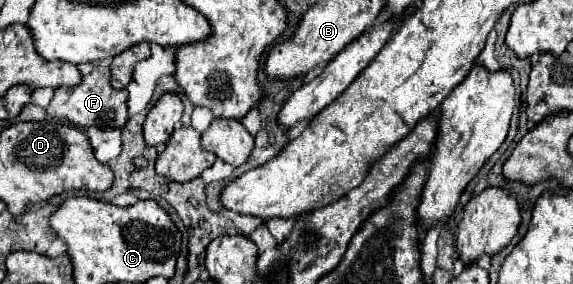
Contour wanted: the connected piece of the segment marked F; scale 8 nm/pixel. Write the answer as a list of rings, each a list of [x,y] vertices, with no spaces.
[[[96,66],[88,76],[84,76],[82,84],[78,84],[74,88],[56,88],[54,98],[52,98],[50,106],[46,108],[46,112],[54,118],[64,118],[82,128],[90,128],[90,126],[124,128],[124,124],[128,120],[126,100],[128,100],[126,90],[114,90],[110,86],[110,68]]]

